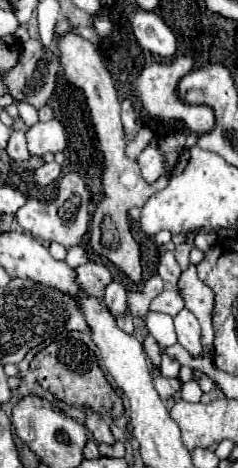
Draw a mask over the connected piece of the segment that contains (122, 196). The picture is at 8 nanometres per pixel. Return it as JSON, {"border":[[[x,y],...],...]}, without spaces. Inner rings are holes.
{"border":[[[67,31],[65,35],[55,35],[57,39],[57,45],[59,45],[59,59],[61,59],[61,65],[63,65],[63,71],[65,71],[65,77],[77,85],[85,99],[87,99],[87,105],[89,105],[89,111],[91,111],[91,121],[95,125],[95,131],[97,131],[97,137],[99,137],[99,145],[101,145],[101,151],[103,151],[103,157],[105,157],[105,171],[103,171],[103,193],[105,193],[105,199],[99,203],[97,211],[93,213],[93,219],[91,219],[91,233],[89,233],[89,249],[107,257],[111,263],[115,263],[131,281],[135,283],[141,283],[141,263],[139,263],[139,247],[129,231],[129,219],[127,219],[127,211],[131,207],[143,207],[147,203],[147,199],[155,193],[159,193],[161,189],[167,187],[167,181],[169,181],[169,171],[171,167],[174,167],[179,157],[179,151],[185,147],[185,133],[171,133],[169,137],[165,138],[164,143],[159,146],[160,150],[165,156],[165,165],[167,165],[167,173],[159,177],[159,181],[155,183],[147,183],[143,181],[141,173],[139,173],[139,167],[133,159],[125,157],[125,135],[123,135],[123,125],[121,125],[121,119],[119,119],[119,113],[121,113],[121,103],[117,99],[117,89],[113,87],[113,81],[111,81],[111,75],[109,71],[105,69],[103,65],[103,59],[101,59],[101,53],[99,53],[99,47],[93,45],[91,41],[83,39],[81,35],[77,35],[75,31]],[[109,217],[111,223],[115,225],[117,229],[117,235],[119,235],[119,245],[117,247],[105,247],[101,243],[101,225],[103,225],[103,219]]]}

